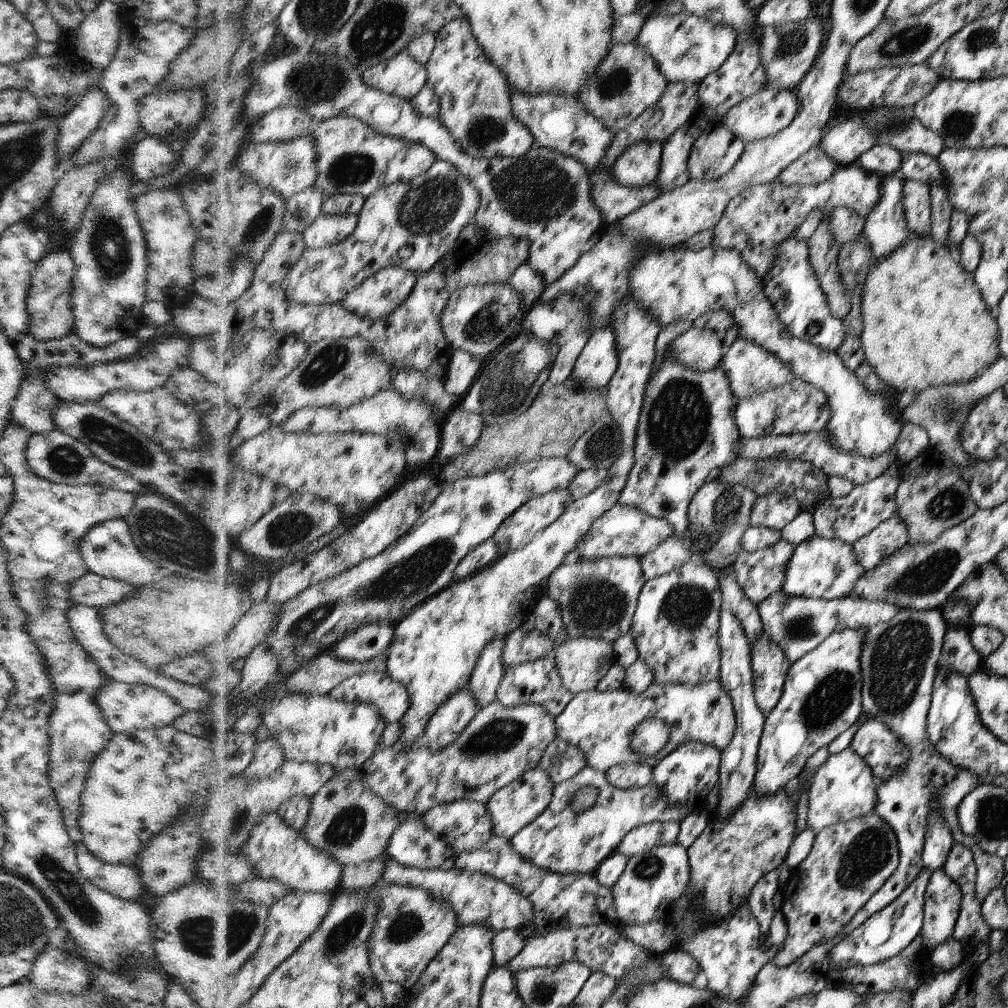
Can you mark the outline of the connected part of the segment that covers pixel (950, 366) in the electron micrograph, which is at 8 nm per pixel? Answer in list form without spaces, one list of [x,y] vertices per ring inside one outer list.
[[[910,236],[904,242],[904,246],[900,246],[894,254],[888,254],[888,258],[883,261],[876,260],[876,264],[872,264],[870,272],[866,276],[864,282],[864,290],[862,290],[862,324],[864,329],[860,335],[866,352],[867,361],[875,369],[876,374],[883,379],[896,392],[901,393],[906,390],[916,390],[916,393],[922,392],[924,388],[934,388],[934,386],[942,386],[942,382],[948,384],[966,384],[972,382],[972,378],[979,376],[981,372],[986,370],[986,366],[994,365],[1001,357],[1002,352],[999,351],[999,324],[998,317],[993,314],[991,308],[983,298],[982,292],[975,283],[975,274],[971,271],[964,270],[961,263],[948,247],[935,240],[932,236],[926,238],[918,238]]]

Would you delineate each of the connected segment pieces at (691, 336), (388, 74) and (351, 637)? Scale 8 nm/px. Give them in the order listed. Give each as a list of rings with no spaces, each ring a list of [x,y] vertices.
[[[694,325],[672,340],[666,353],[698,372],[716,370],[723,360],[724,341],[715,330],[698,330]]]
[[[406,48],[396,58],[369,68],[363,74],[364,82],[372,86],[372,88],[398,95],[400,98],[406,98],[406,100],[416,98],[418,93],[422,92],[426,88],[426,85],[429,84],[429,70],[427,65],[412,58],[412,54],[408,50],[409,48]]]
[[[369,624],[351,632],[346,638],[331,648],[331,652],[340,660],[352,660],[354,662],[368,662],[382,654],[389,652],[394,642],[397,625]]]

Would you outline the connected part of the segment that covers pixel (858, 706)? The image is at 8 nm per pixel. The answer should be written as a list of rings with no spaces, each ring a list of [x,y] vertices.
[[[866,628],[846,629],[835,632],[798,662],[791,664],[783,696],[779,704],[768,716],[765,716],[763,731],[758,746],[756,774],[752,789],[756,794],[774,796],[784,790],[804,771],[804,766],[812,754],[828,746],[834,738],[848,730],[863,714],[863,670],[861,659],[864,646],[867,645]]]

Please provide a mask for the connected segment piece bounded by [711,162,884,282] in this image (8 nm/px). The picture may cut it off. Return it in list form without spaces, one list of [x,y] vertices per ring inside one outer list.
[[[858,162],[839,167],[827,181],[816,186],[784,186],[778,179],[762,185],[752,185],[731,200],[714,228],[711,246],[715,250],[738,250],[763,282],[764,276],[774,268],[782,244],[795,234],[795,230],[812,210],[820,210],[824,218],[829,218],[835,209],[844,206],[854,210],[862,218],[868,218],[868,214],[875,212],[883,196],[882,177],[864,170]]]

